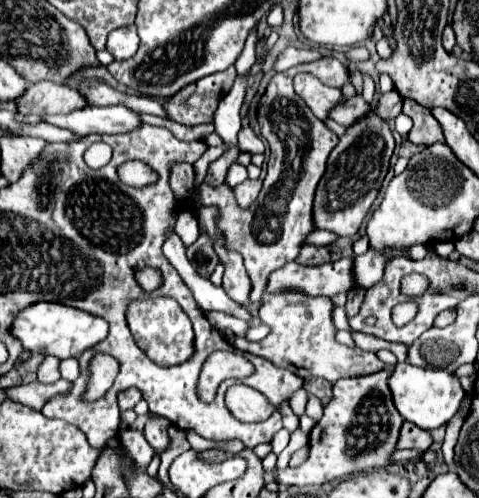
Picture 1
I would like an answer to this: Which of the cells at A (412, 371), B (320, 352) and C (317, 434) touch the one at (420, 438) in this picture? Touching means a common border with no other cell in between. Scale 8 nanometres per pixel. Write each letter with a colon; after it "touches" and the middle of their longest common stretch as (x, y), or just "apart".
A: touches (416, 425)
B: apart
C: touches (399, 435)

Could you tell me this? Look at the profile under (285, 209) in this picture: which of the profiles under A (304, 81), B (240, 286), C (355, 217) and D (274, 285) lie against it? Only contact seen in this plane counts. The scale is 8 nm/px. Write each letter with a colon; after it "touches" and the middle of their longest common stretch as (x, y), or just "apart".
A: touches (303, 72)
B: touches (243, 264)
C: touches (318, 182)
D: touches (272, 272)

